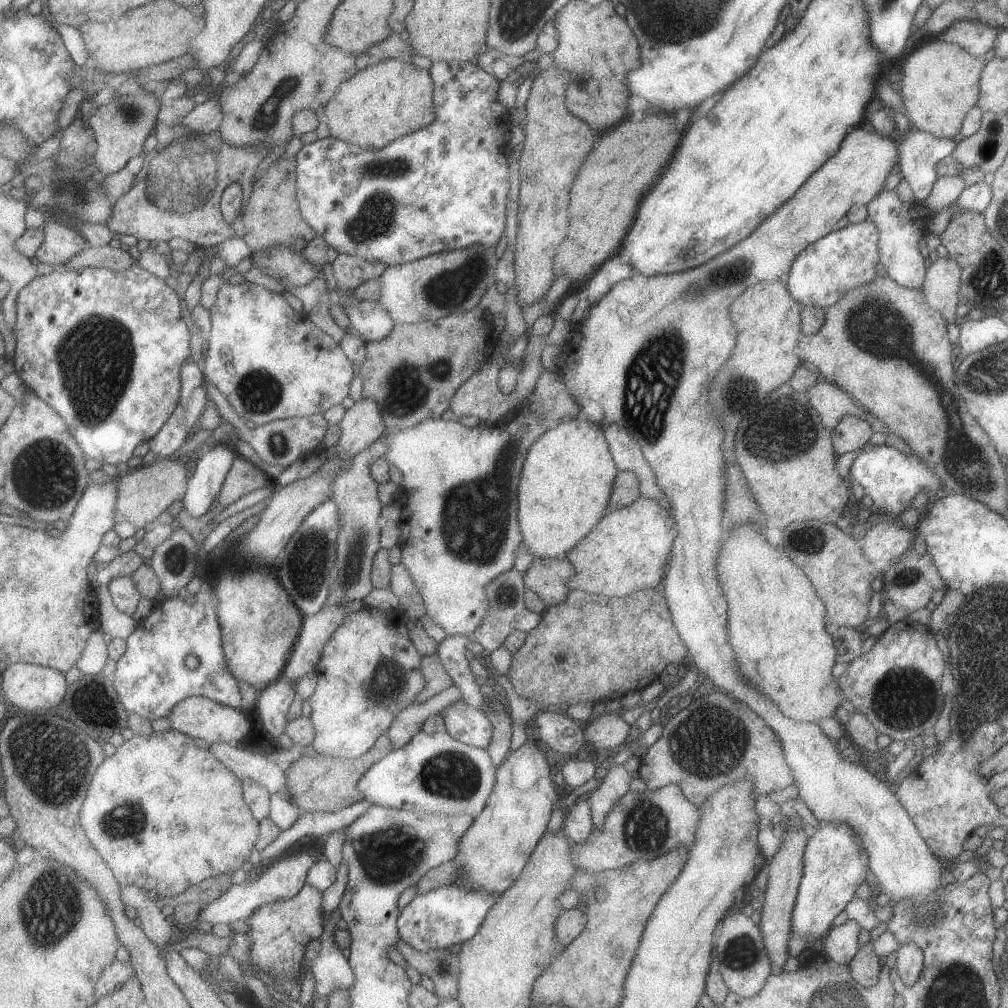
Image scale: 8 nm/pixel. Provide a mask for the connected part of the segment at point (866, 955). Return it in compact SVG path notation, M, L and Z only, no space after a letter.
M872 943L861 946L848 964L853 979L865 987L875 985L881 971L880 957L876 954Z

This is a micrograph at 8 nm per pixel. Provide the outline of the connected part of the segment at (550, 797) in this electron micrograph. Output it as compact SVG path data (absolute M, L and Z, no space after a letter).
M526 744L508 757L499 768L498 780L486 810L479 817L475 817L475 823L461 840L461 851L456 860L462 868L458 884L464 885L467 889L485 889L502 898L505 892L520 880L533 854L545 838L560 794L552 778L552 766L548 762L548 756L534 744Z

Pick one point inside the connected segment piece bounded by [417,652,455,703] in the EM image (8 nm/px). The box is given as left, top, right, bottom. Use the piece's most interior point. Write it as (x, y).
(438, 676)

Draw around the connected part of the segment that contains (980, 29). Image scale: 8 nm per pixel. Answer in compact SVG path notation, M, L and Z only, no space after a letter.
M956 19L942 33L941 38L946 42L959 44L972 56L985 59L999 34L1000 30L988 23Z

